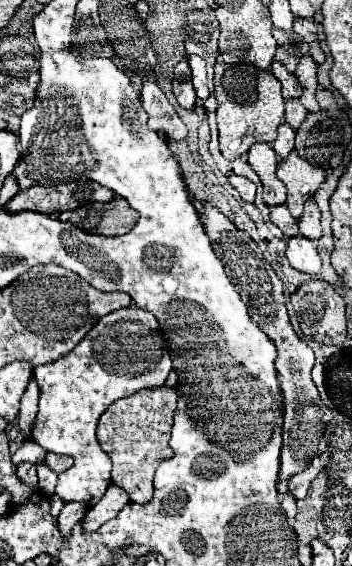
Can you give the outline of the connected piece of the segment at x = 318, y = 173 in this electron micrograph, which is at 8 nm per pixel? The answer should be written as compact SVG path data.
M297 151L289 153L279 167L277 167L277 177L285 183L287 187L287 207L295 219L301 217L303 205L307 199L313 197L317 187L325 179L325 171L321 167L313 167L307 159L299 157Z

